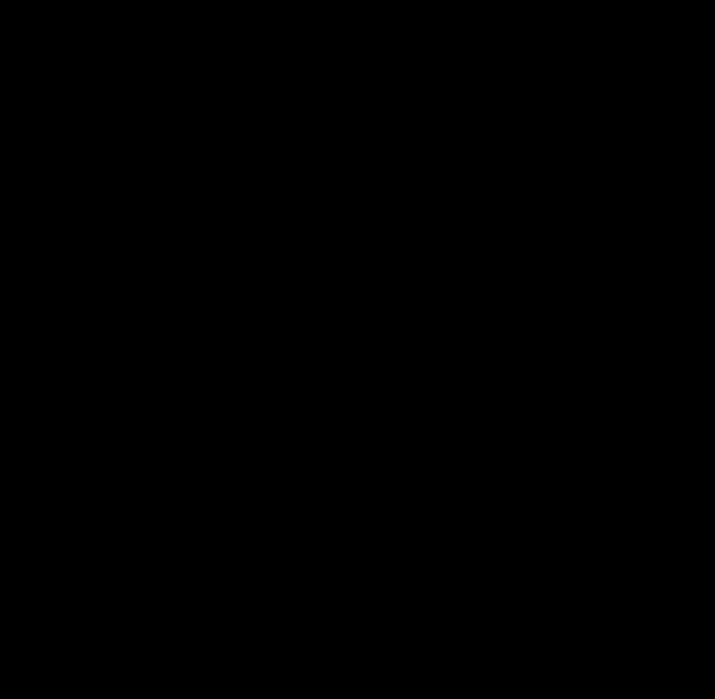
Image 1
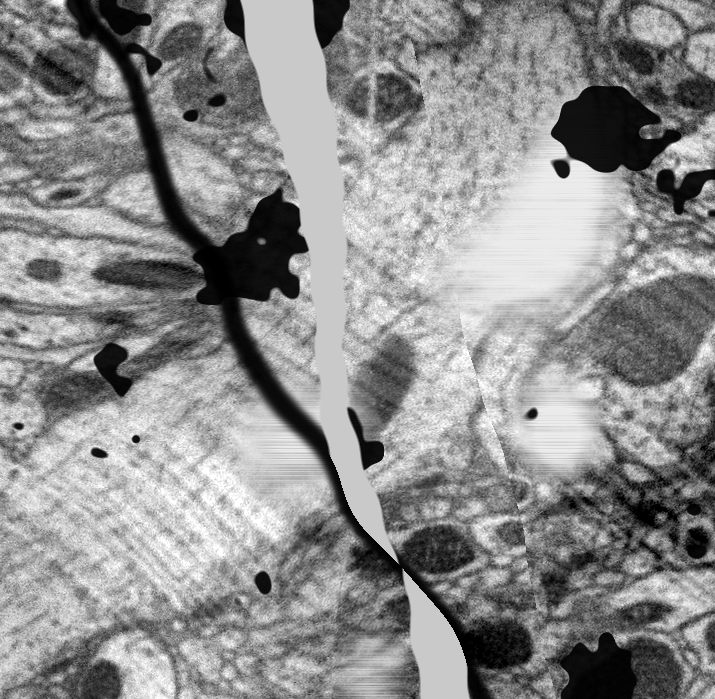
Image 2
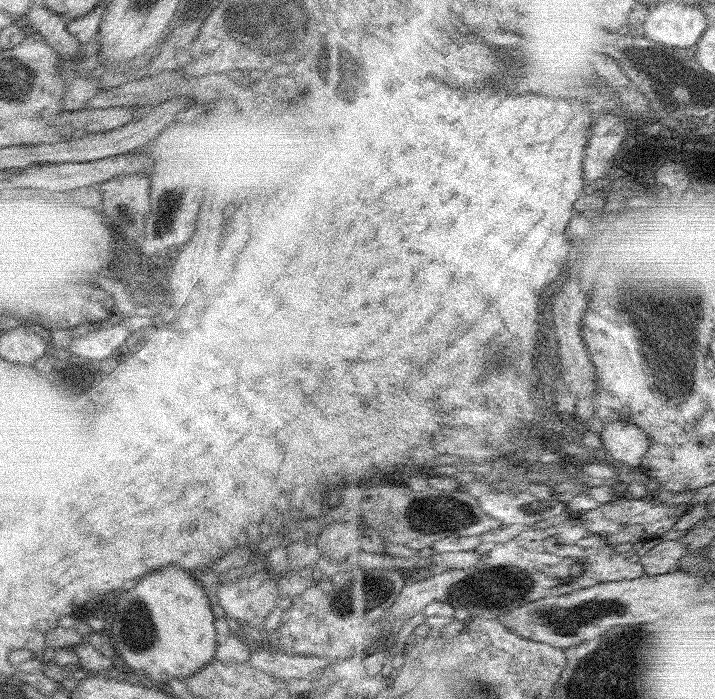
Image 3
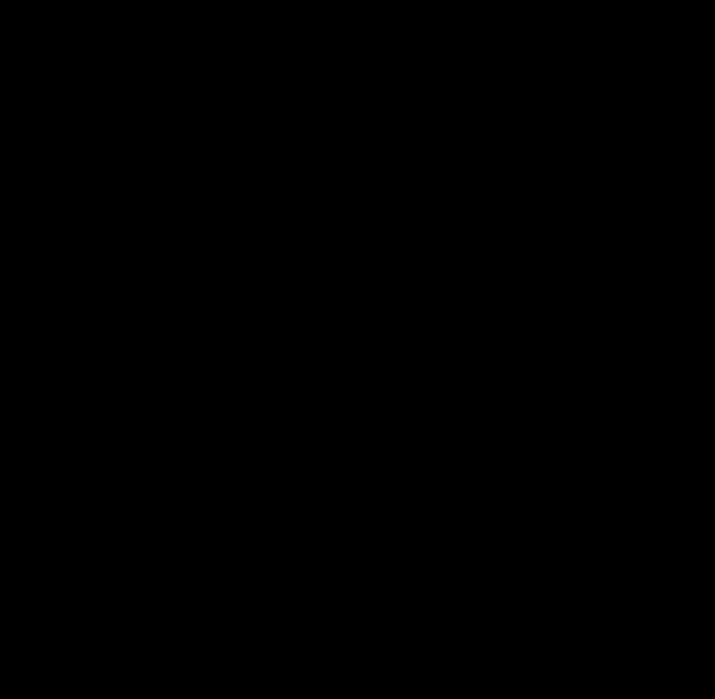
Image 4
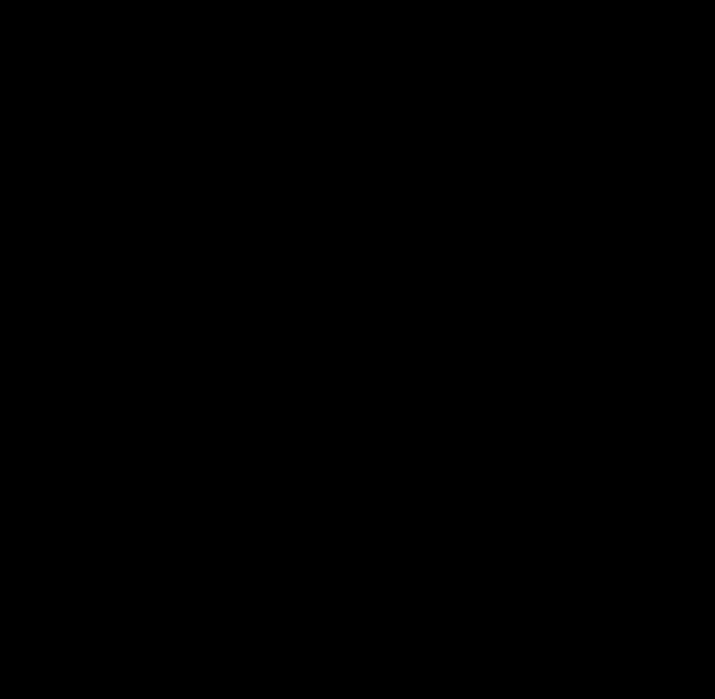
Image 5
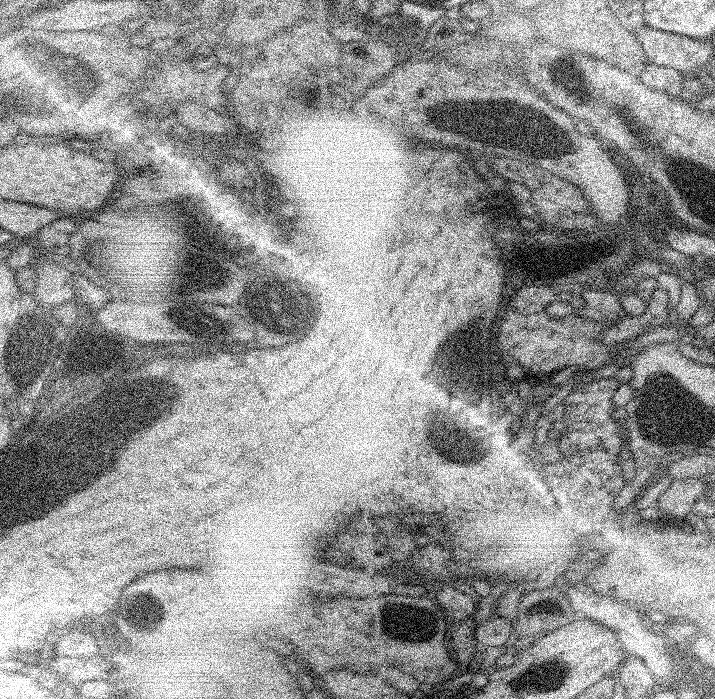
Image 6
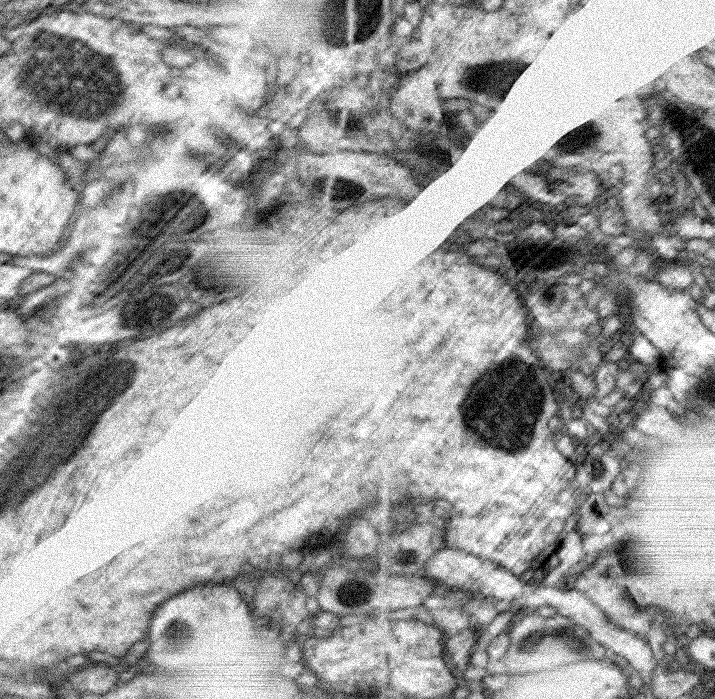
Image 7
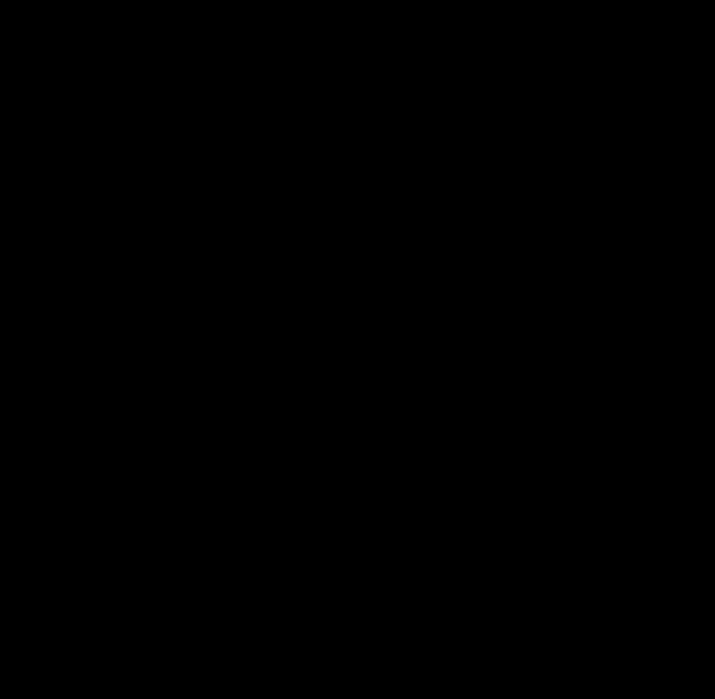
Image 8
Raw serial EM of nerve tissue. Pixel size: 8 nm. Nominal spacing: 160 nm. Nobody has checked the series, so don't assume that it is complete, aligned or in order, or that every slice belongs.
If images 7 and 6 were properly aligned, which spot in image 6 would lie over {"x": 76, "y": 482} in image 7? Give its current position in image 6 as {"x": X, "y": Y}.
{"x": 97, "y": 509}

